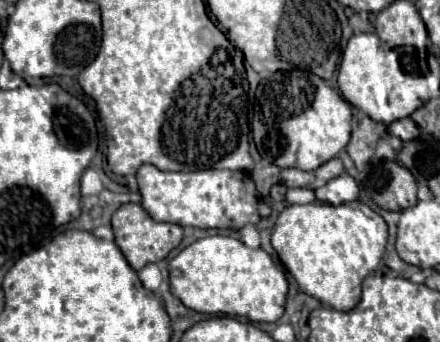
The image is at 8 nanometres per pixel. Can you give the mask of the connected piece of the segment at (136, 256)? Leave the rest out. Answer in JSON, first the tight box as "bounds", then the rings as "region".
{"bounds":[112,203,182,271],"region":[[[126,203],[112,215],[112,229],[116,235],[116,245],[132,265],[132,269],[140,271],[148,263],[156,263],[164,259],[178,243],[182,241],[182,227],[174,223],[158,223],[154,221],[138,203]]]}

